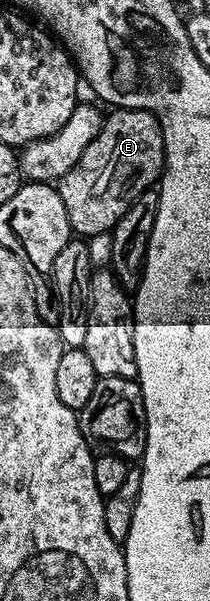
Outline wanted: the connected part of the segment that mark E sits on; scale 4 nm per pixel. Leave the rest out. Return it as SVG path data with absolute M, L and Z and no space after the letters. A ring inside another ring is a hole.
M133 107L113 112L105 118L98 137L86 145L86 153L58 180L68 224L80 237L111 232L126 209L164 174L164 138L156 117Z

